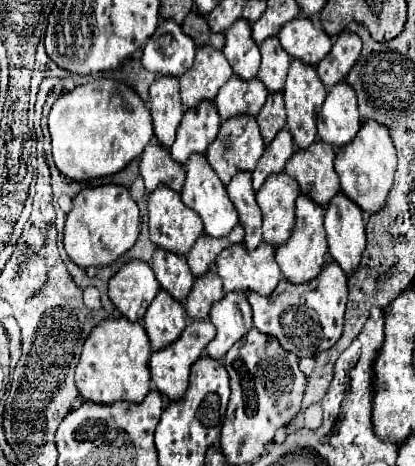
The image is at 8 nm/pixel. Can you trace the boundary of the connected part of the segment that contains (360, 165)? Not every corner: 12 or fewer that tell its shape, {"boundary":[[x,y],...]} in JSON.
{"boundary":[[366,122],[334,160],[342,192],[380,212],[396,172],[388,128]]}

